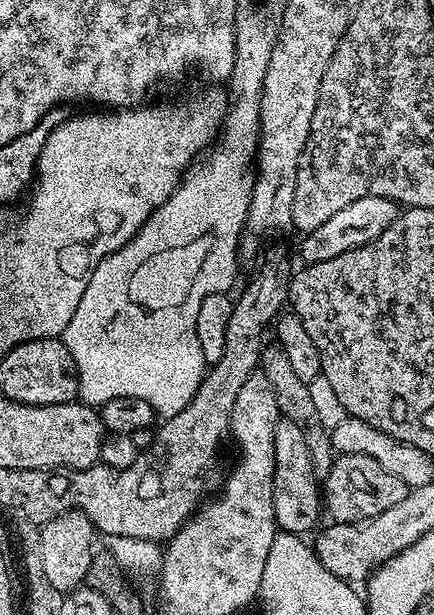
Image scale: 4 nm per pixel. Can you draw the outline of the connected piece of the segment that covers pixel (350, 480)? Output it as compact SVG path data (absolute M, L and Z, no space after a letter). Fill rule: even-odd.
M363 454L338 455L323 482L323 508L330 521L350 524L369 520L375 514L383 514L383 510L391 510L395 502L403 502L406 491L404 482L395 478L395 474L387 474L375 458Z

